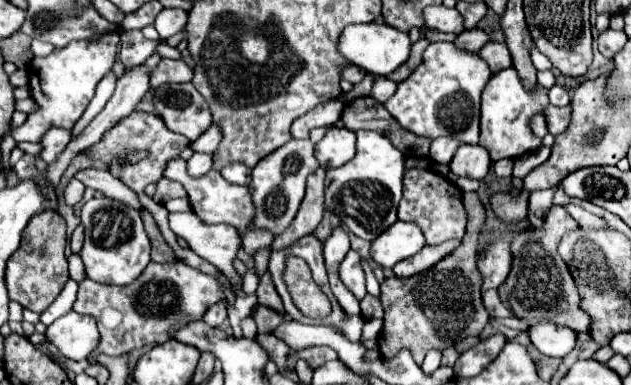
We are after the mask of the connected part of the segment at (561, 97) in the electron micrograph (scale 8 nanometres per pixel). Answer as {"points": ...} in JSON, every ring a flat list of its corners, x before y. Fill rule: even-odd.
{"points":[[555,84,555,86,549,90,549,100,551,100,553,106,567,106,567,104,571,102,571,98,569,98,567,92,565,92,565,88,559,86,559,84]]}

